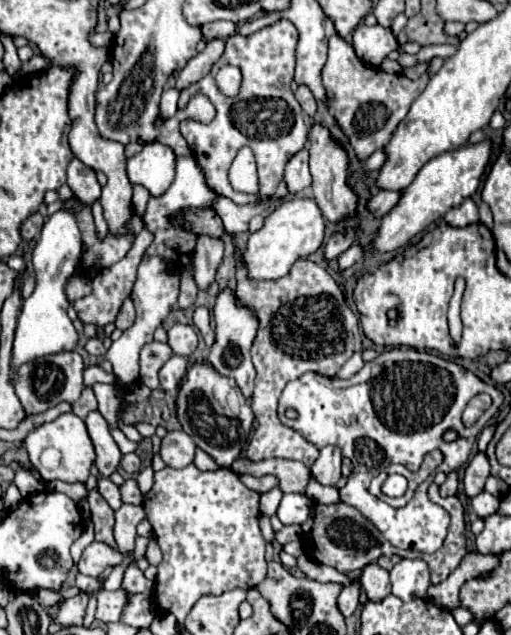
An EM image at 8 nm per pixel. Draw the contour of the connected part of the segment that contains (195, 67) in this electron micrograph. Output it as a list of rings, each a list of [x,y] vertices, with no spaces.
[[[212,39],[212,41],[208,41],[206,51],[198,53],[196,57],[192,57],[192,59],[186,63],[186,67],[178,73],[174,87],[176,87],[178,91],[182,91],[182,89],[190,87],[192,83],[200,81],[204,75],[210,73],[212,65],[220,59],[222,53],[224,53],[224,41],[222,41],[222,39]]]

